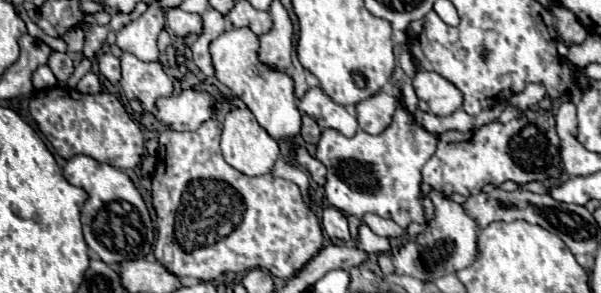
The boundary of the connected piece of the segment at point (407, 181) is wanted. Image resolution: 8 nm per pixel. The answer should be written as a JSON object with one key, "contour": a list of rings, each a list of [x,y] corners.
{"contour":[[[405,80],[399,84],[389,82],[383,88],[387,94],[395,96],[399,104],[393,122],[381,134],[371,136],[367,132],[357,132],[353,138],[347,138],[337,130],[327,128],[321,134],[315,158],[327,166],[325,196],[331,206],[357,218],[373,212],[395,220],[401,228],[407,228],[411,222],[423,222],[423,206],[419,200],[421,168],[435,154],[437,136],[429,134],[407,112],[405,104],[401,102],[403,84]]]}

